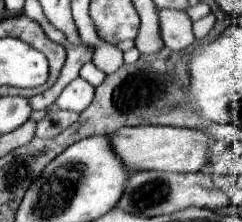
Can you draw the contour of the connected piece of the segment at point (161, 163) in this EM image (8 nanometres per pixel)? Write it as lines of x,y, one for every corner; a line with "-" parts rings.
140,125
122,127
110,135
112,149
124,167
134,171
168,171
192,173
208,163
208,135
196,129
182,129
169,125

